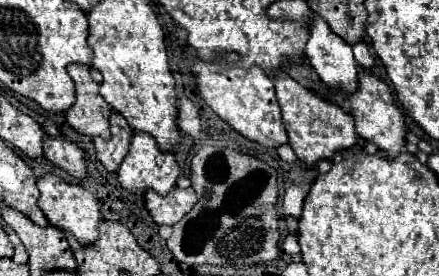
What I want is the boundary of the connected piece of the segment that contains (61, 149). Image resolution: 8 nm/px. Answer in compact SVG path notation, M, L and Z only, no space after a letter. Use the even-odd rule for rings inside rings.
M46 138L44 144L44 156L56 164L58 168L66 170L70 176L82 180L86 176L86 160L84 160L84 152L74 144L68 142L66 138Z

